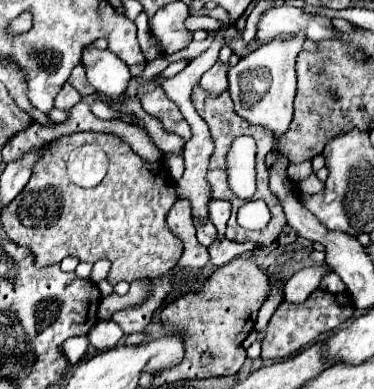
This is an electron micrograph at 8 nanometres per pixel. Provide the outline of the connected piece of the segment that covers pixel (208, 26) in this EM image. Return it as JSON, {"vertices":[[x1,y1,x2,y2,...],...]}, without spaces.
{"vertices":[[189,16,185,21,185,26,192,33,199,29,208,31,217,30,221,22,209,16]]}

